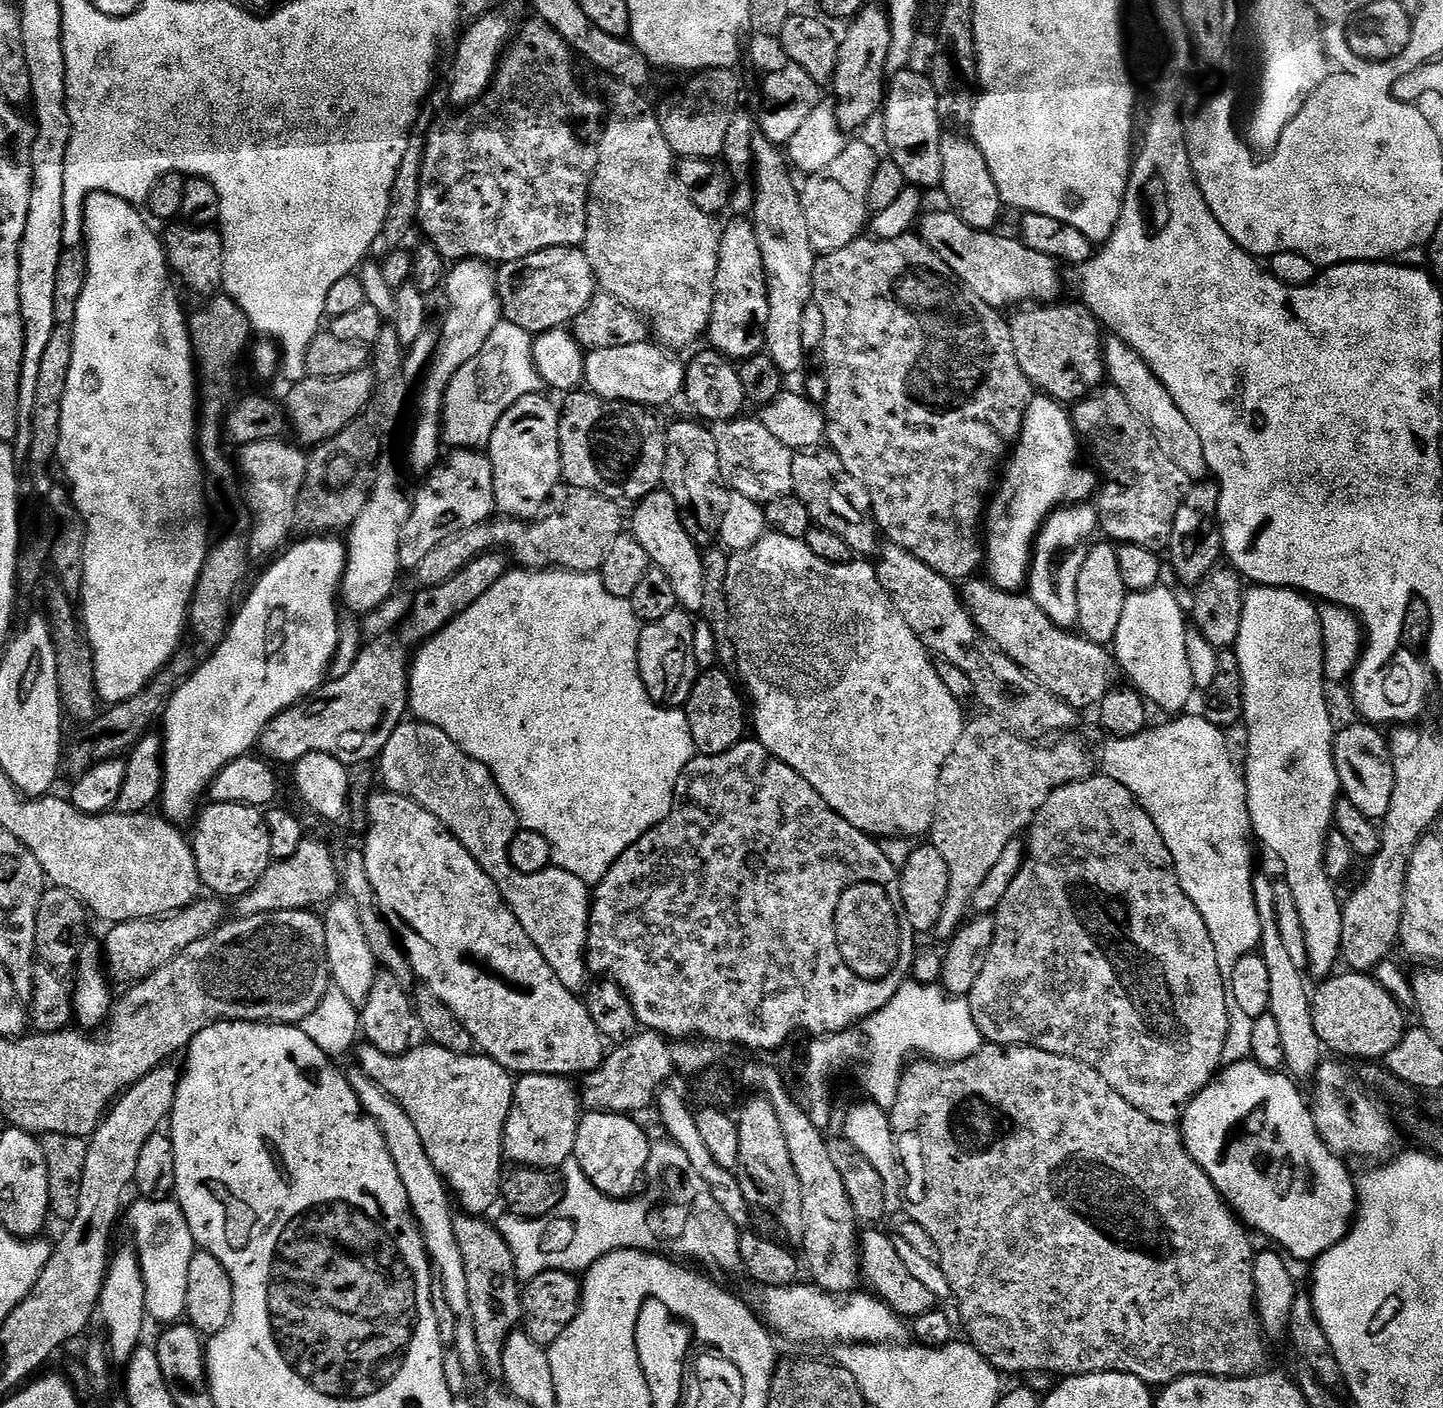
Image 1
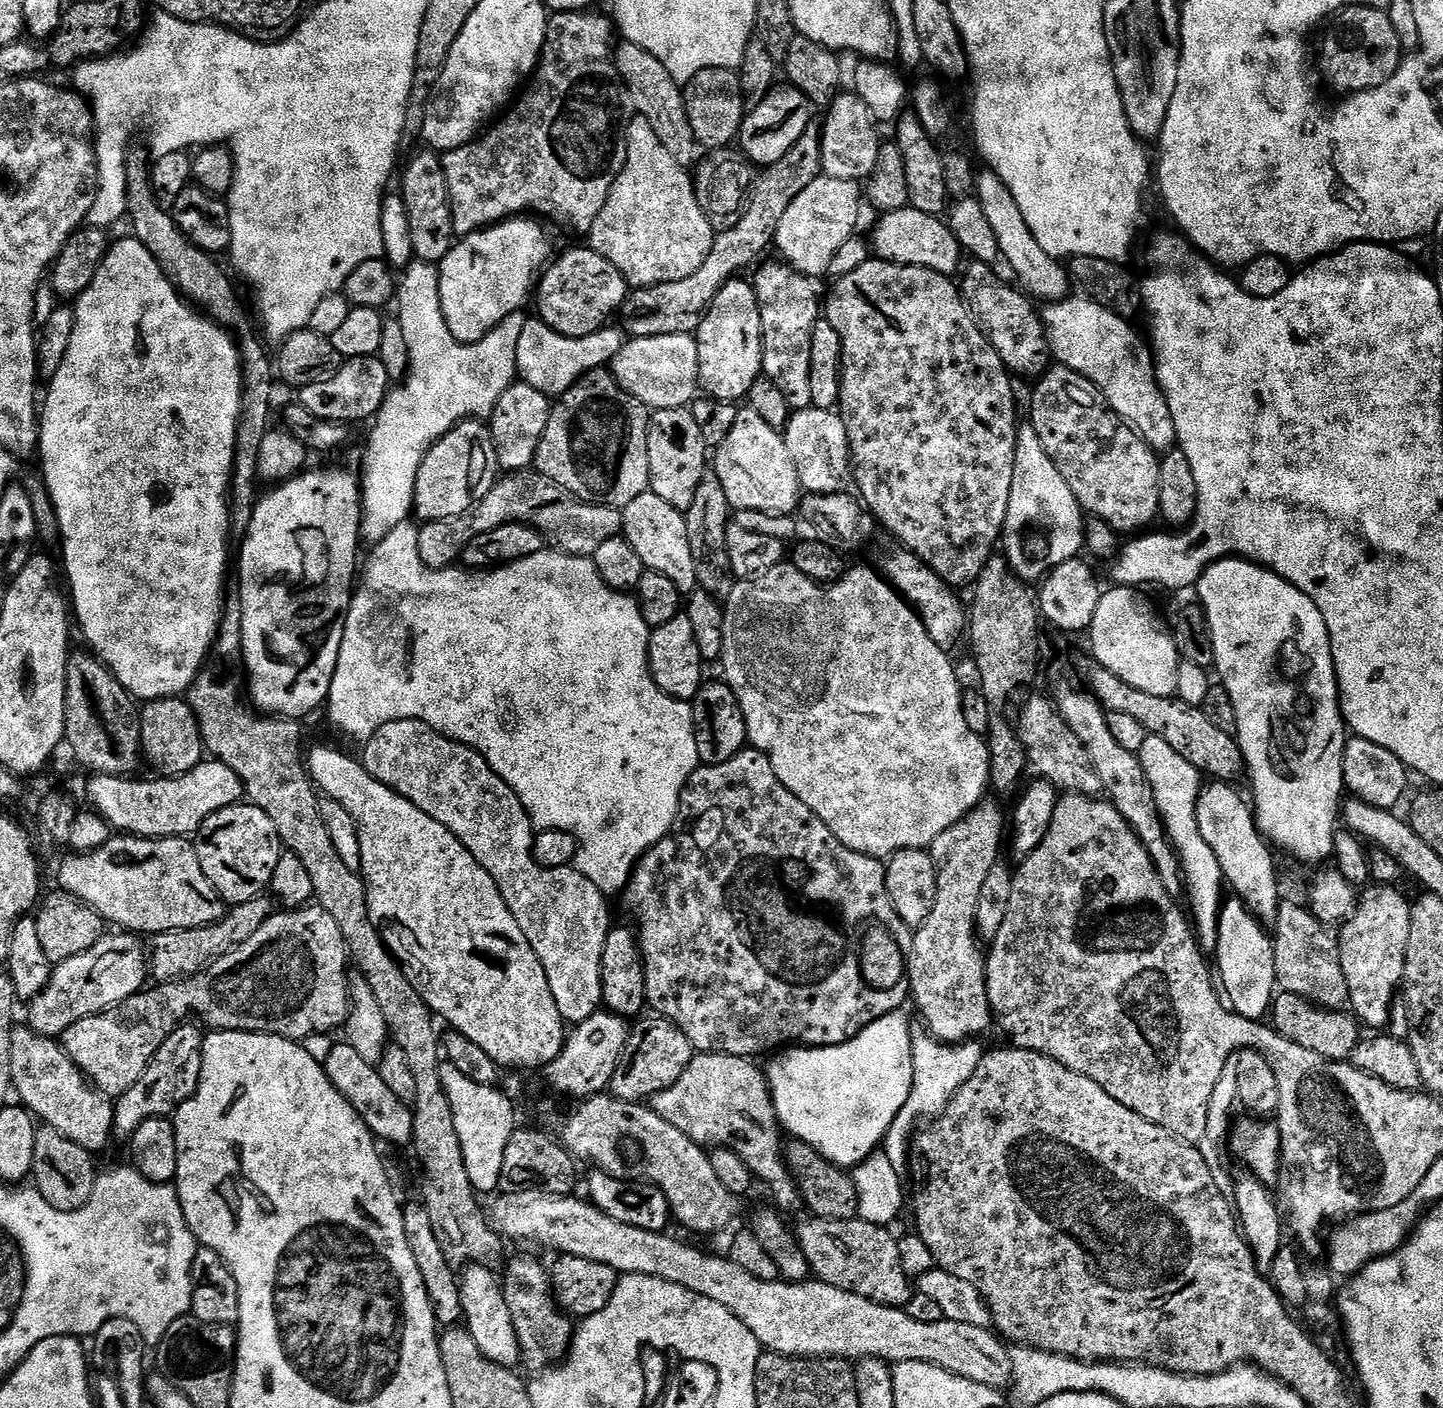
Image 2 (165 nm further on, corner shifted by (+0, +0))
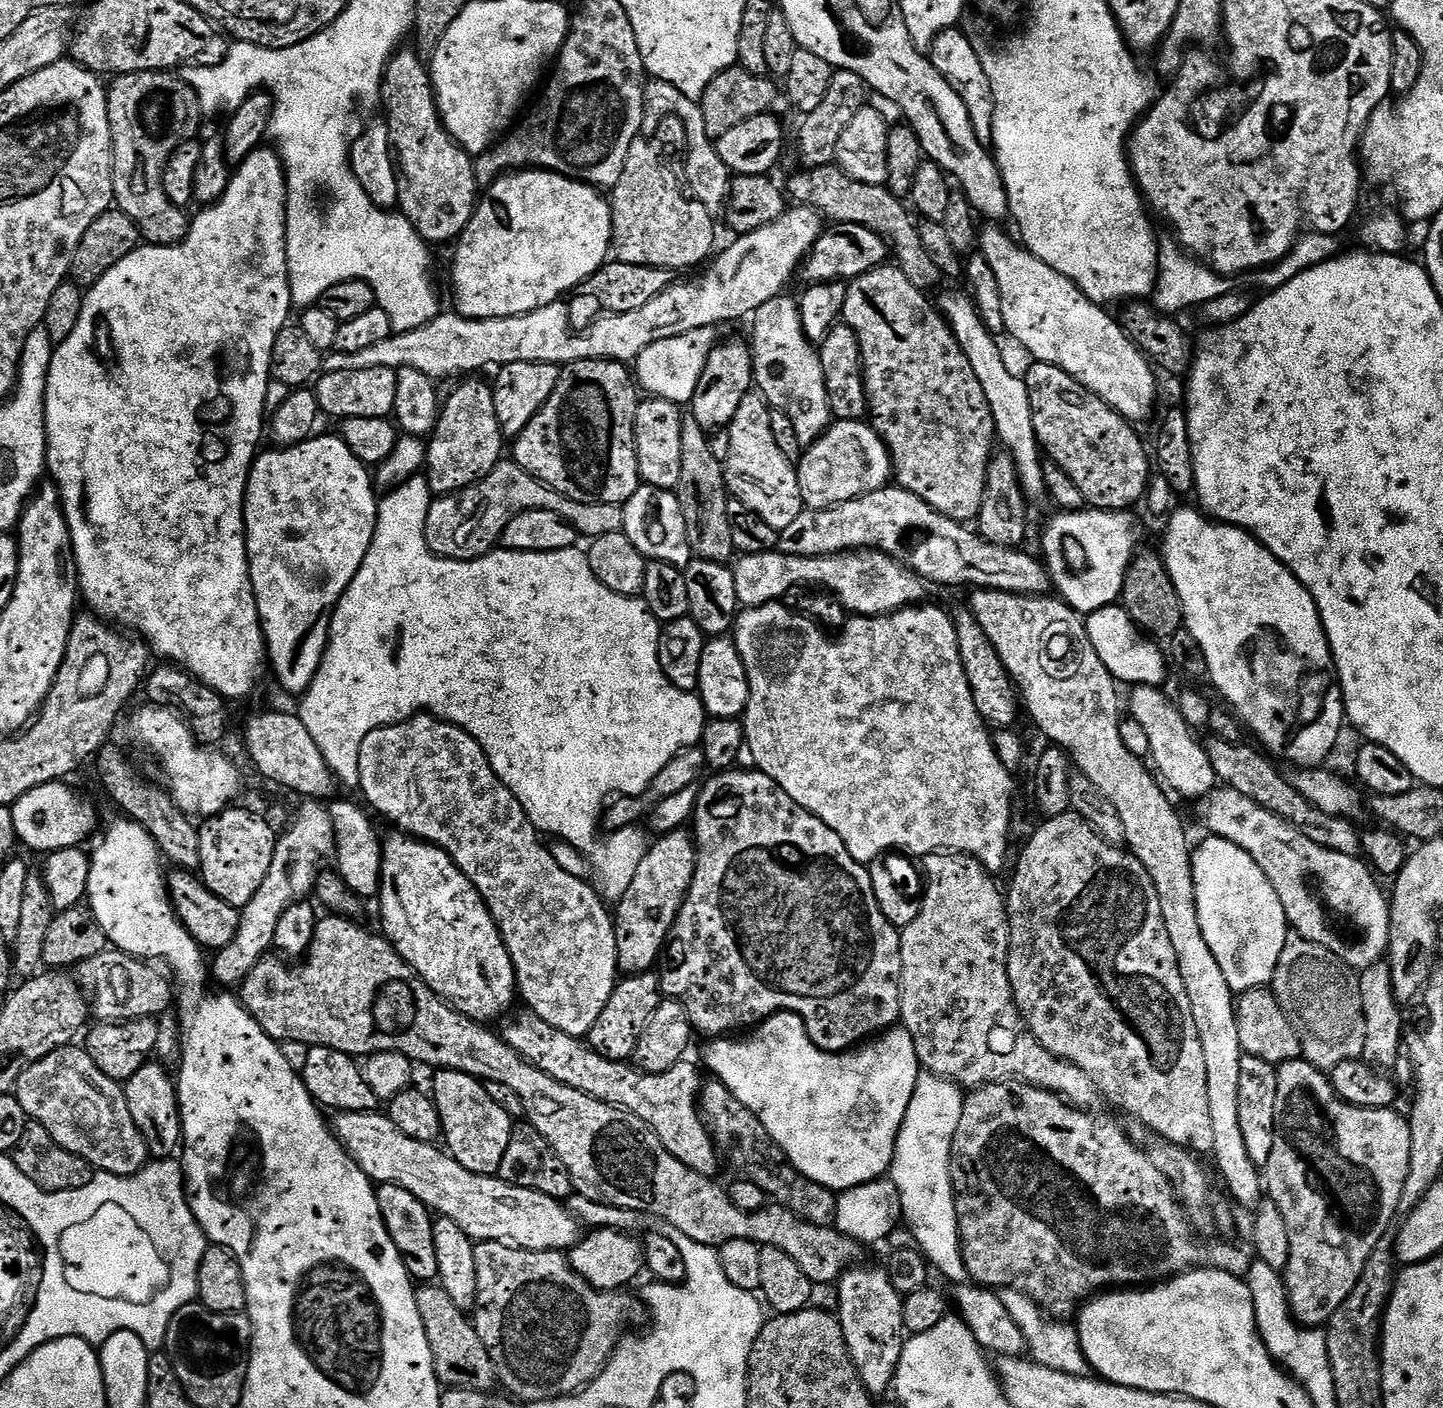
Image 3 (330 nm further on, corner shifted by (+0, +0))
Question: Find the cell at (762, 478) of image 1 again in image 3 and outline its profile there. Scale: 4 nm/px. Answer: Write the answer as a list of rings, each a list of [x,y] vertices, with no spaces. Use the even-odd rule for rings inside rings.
[[[758,390],[750,391],[746,398],[742,398],[742,403],[738,406],[738,414],[734,414],[731,424],[726,431],[730,438],[730,454],[727,460],[723,461],[724,481],[728,483],[728,491],[733,497],[741,500],[743,507],[747,511],[753,512],[766,526],[777,530],[790,526],[798,514],[805,512],[802,490],[798,486],[798,474],[796,473],[796,464],[778,450],[778,442],[774,442],[774,434],[770,431],[770,414],[773,409],[768,400]]]

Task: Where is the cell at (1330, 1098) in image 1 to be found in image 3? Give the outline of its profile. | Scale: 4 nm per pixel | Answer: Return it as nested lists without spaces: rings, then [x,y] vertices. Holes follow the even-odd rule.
[[[1301,1058],[1287,1060],[1285,1064],[1279,1065],[1278,1099],[1274,1101],[1274,1130],[1274,1150],[1270,1154],[1270,1162],[1266,1165],[1266,1192],[1278,1206],[1278,1210],[1282,1210],[1282,1218],[1286,1218],[1286,1226],[1290,1230],[1290,1262],[1282,1273],[1284,1285],[1288,1290],[1288,1304],[1297,1324],[1305,1328],[1318,1328],[1327,1325],[1338,1306],[1346,1302],[1350,1290],[1354,1290],[1362,1274],[1362,1266],[1366,1266],[1366,1258],[1370,1258],[1378,1242],[1389,1235],[1388,1227],[1400,1212],[1402,1188],[1406,1186],[1406,1176],[1410,1174],[1410,1126],[1407,1119],[1403,1115],[1400,1117],[1392,1108],[1359,1108],[1341,1100],[1336,1095],[1331,1079],[1321,1069]]]

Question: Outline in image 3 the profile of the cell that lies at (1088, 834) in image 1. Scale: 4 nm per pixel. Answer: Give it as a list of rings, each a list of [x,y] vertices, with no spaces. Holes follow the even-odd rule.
[[[1069,811],[1066,814],[1047,817],[1036,828],[1036,833],[1028,840],[1028,845],[1020,852],[1020,861],[1016,864],[1016,873],[1012,876],[1012,885],[1006,888],[1006,903],[1008,906],[1008,925],[1010,926],[1010,946],[1008,947],[1008,977],[1012,987],[1012,1002],[1018,1006],[1026,1026],[1038,1038],[1038,1042],[1050,1054],[1054,1054],[1059,1060],[1070,1062],[1078,1066],[1090,1078],[1090,1082],[1096,1087],[1097,1093],[1104,1096],[1116,1108],[1121,1108],[1128,1116],[1133,1116],[1140,1124],[1145,1124],[1152,1132],[1157,1132],[1164,1140],[1169,1140],[1169,1145],[1175,1146],[1180,1150],[1187,1150],[1193,1154],[1211,1153],[1214,1146],[1214,1125],[1210,1119],[1210,1101],[1206,1090],[1206,1061],[1202,1059],[1202,1042],[1198,1042],[1198,1026],[1194,1026],[1194,1014],[1190,1014],[1190,998],[1186,998],[1186,986],[1183,985],[1181,970],[1178,969],[1177,955],[1174,946],[1170,943],[1170,934],[1166,934],[1166,922],[1162,922],[1162,906],[1158,906],[1158,890],[1154,890],[1154,882],[1150,882],[1150,874],[1146,874],[1146,866],[1138,862],[1138,858],[1123,847],[1108,844],[1104,839],[1092,829],[1077,812]]]

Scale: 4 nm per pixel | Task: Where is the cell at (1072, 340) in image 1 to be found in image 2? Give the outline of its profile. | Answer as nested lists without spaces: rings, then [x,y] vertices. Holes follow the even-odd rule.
[[[980,260],[965,263],[958,280],[960,295],[967,302],[982,334],[992,343],[994,350],[998,350],[1009,372],[1017,377],[1043,377],[1050,367],[1050,349],[1041,313],[1038,308],[1036,312],[1037,305],[1023,291],[1015,287],[1012,289],[1006,281],[999,280],[992,271],[993,265],[984,264]]]

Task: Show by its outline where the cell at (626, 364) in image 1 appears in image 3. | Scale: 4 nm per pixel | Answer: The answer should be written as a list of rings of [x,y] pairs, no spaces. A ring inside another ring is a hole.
[[[699,328],[678,338],[662,338],[662,342],[646,346],[646,350],[642,350],[640,357],[634,361],[634,376],[639,387],[643,391],[645,388],[649,397],[668,400],[677,406],[687,405],[694,398],[694,390],[698,390],[698,378],[702,378],[702,370],[706,370],[706,358],[710,358],[718,343],[716,334],[716,328]]]

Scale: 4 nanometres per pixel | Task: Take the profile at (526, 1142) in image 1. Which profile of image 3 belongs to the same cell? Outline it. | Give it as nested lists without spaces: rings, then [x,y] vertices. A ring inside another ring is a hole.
[[[655,971],[643,972],[637,976],[624,976],[610,994],[606,1010],[598,1014],[598,1022],[588,1031],[586,1043],[607,1060],[631,1061],[636,1054],[636,1047],[658,1006],[662,1002],[660,977]]]

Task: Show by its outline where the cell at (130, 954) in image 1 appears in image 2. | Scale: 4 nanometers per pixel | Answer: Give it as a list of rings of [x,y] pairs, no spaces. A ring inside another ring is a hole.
[[[106,932],[98,942],[74,958],[59,961],[44,989],[27,1005],[27,1023],[40,1036],[63,1037],[74,1022],[96,1016],[141,991],[148,980],[148,954],[137,935],[129,932]]]

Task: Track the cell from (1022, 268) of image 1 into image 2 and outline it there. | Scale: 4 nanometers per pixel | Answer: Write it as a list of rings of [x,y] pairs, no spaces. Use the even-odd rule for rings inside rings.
[[[909,206],[902,210],[885,212],[879,219],[872,228],[872,236],[870,235],[870,248],[875,259],[918,266],[950,277],[955,277],[961,271],[960,243],[941,217],[922,214],[922,210],[914,210]]]

